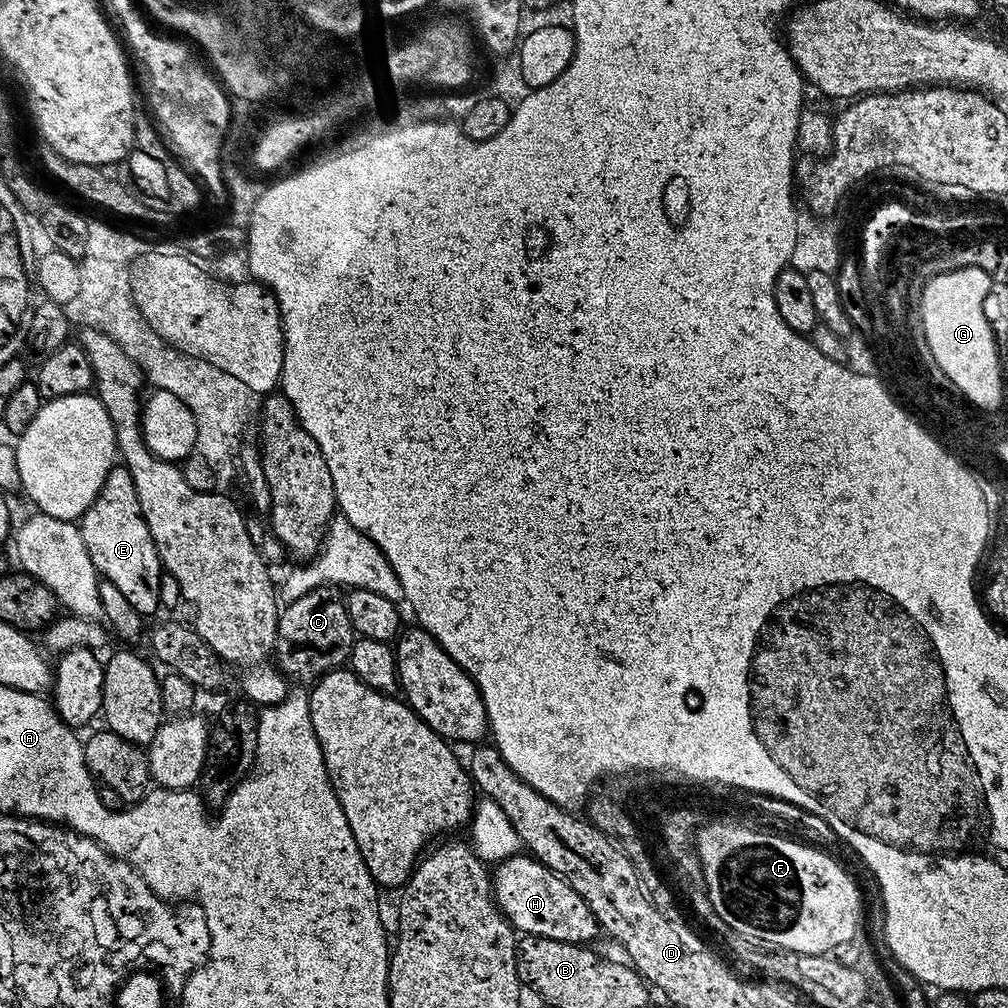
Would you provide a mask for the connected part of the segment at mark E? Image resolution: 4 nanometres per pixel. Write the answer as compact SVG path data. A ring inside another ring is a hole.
M114 466L108 471L102 490L98 490L94 502L90 502L78 523L82 542L86 542L90 562L94 562L97 573L114 582L141 616L151 617L151 612L161 607L162 565L154 538L150 538L150 526L142 514L142 506L138 506L138 490L134 490L134 478L130 478L128 468Z

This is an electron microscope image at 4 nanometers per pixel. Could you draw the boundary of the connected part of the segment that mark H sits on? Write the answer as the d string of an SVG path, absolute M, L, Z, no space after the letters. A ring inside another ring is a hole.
M517 854L495 865L492 895L497 908L517 933L526 936L554 938L558 942L587 945L598 933L590 906L556 872L552 872L532 854Z

